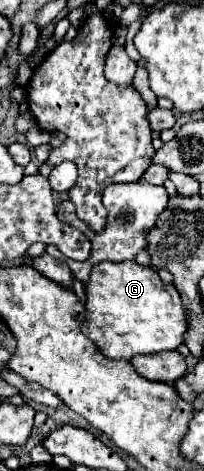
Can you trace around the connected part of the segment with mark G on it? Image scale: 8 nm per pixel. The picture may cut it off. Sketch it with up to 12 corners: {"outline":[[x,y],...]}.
{"outline":[[102,262],[84,334],[108,358],[178,350],[188,308],[150,266]]}

